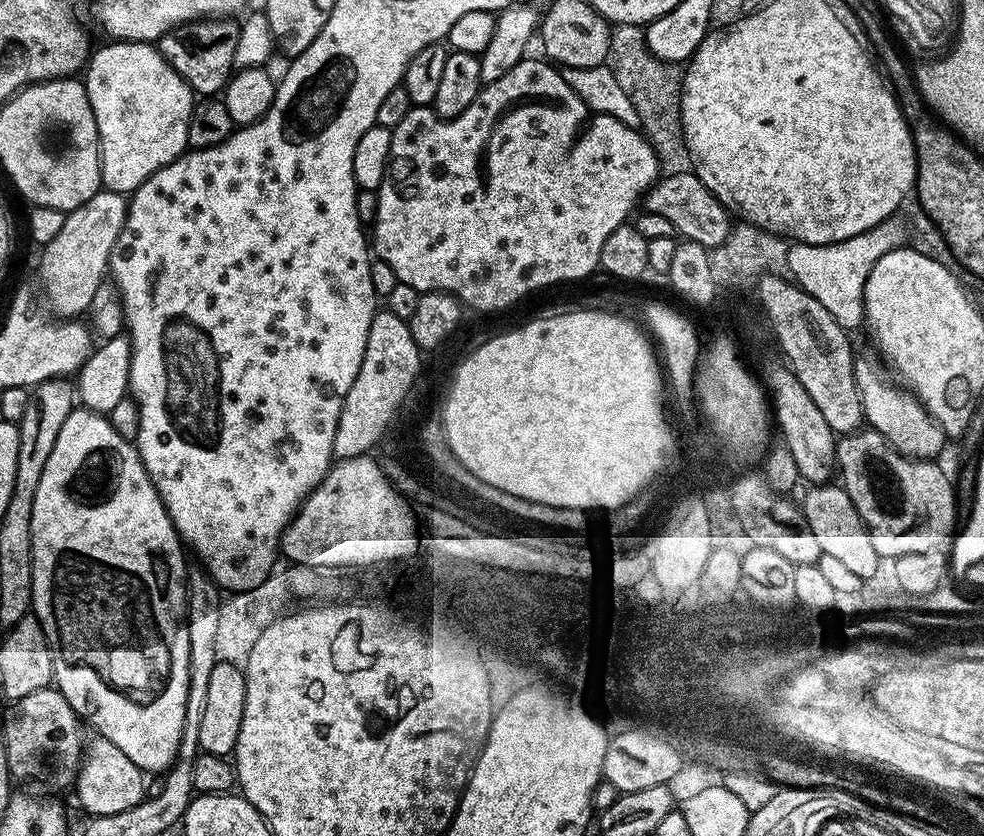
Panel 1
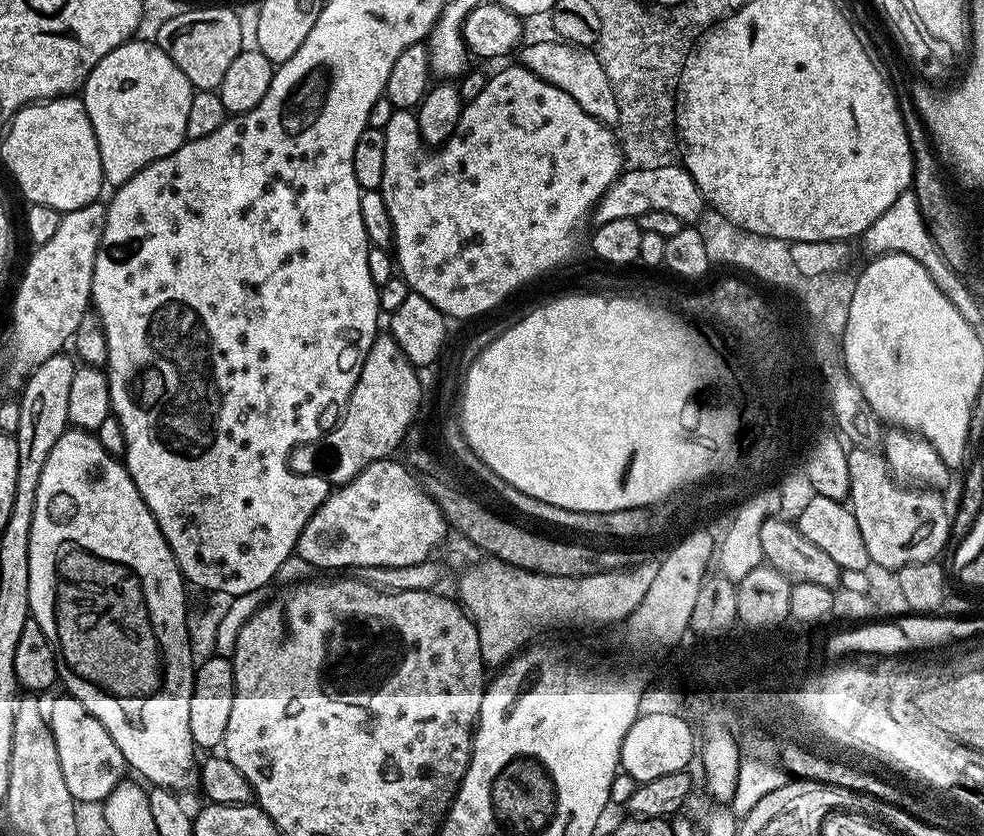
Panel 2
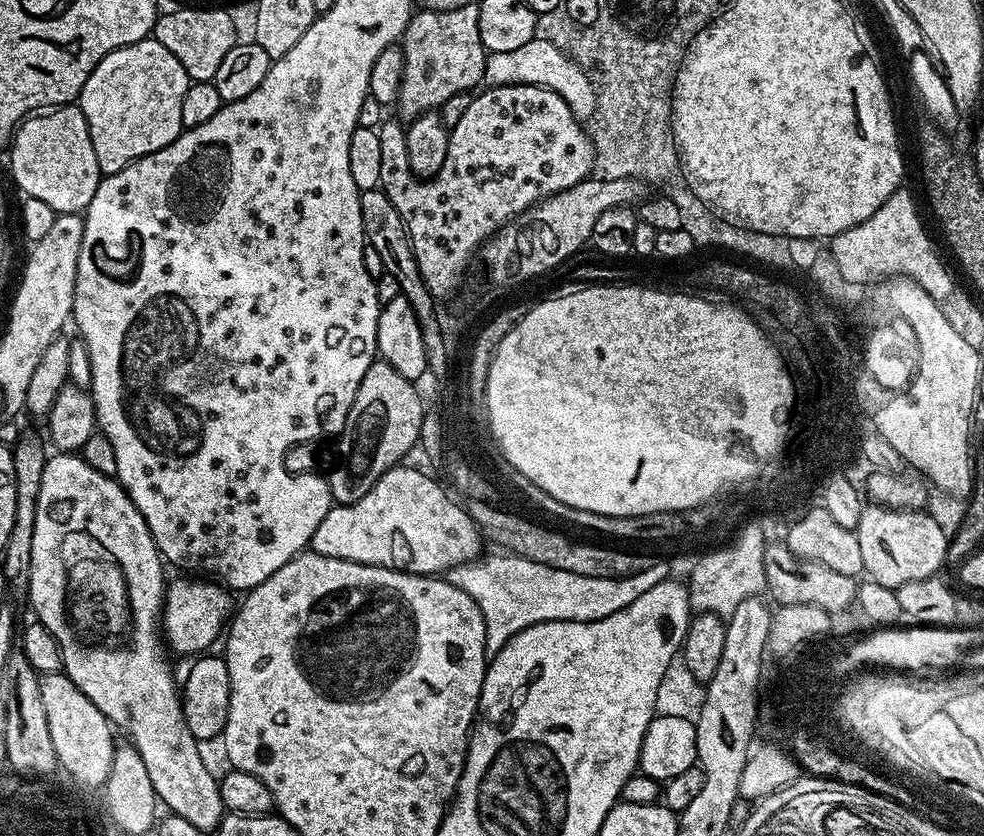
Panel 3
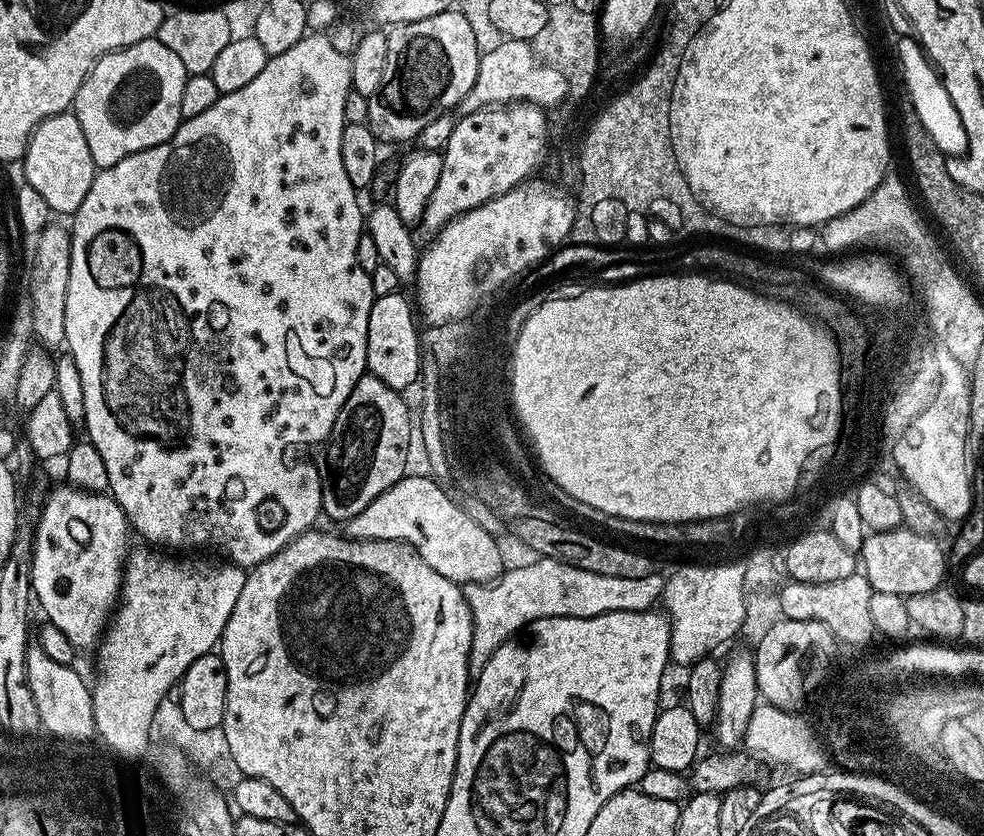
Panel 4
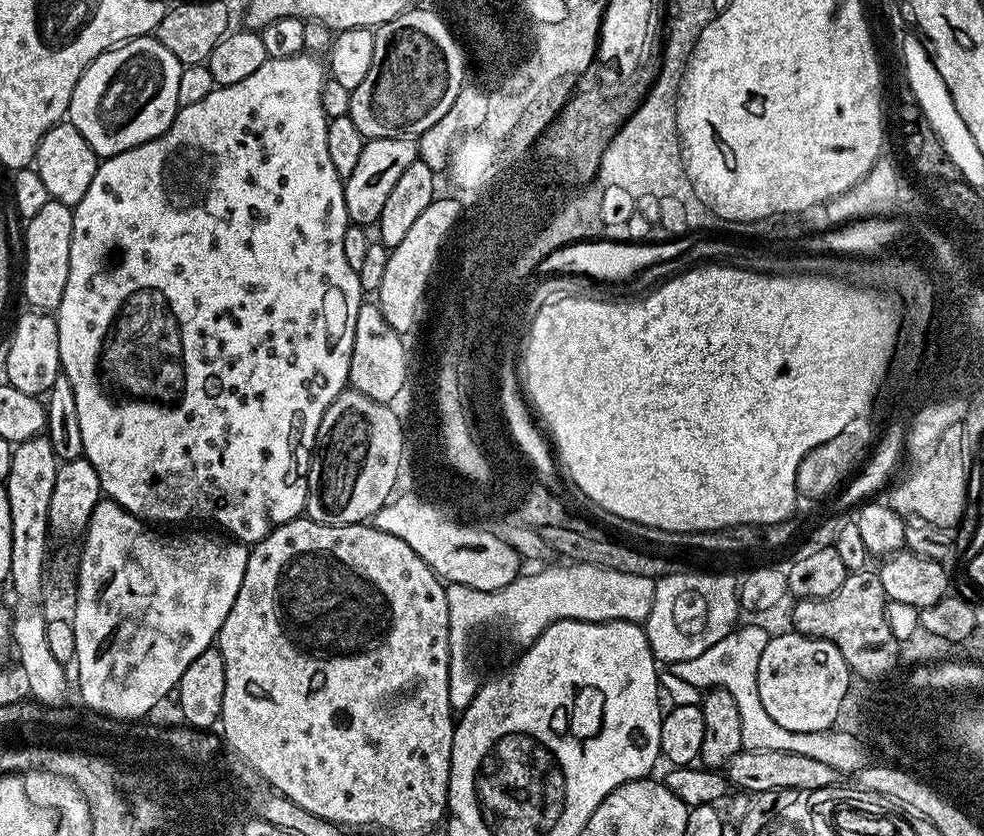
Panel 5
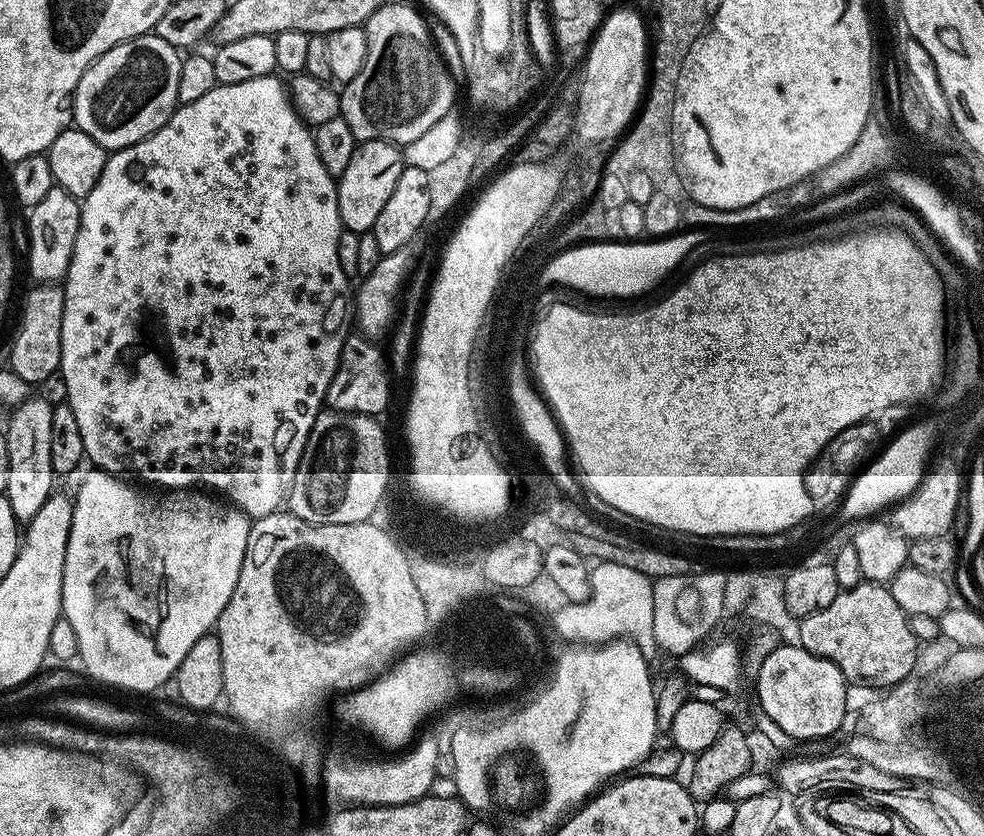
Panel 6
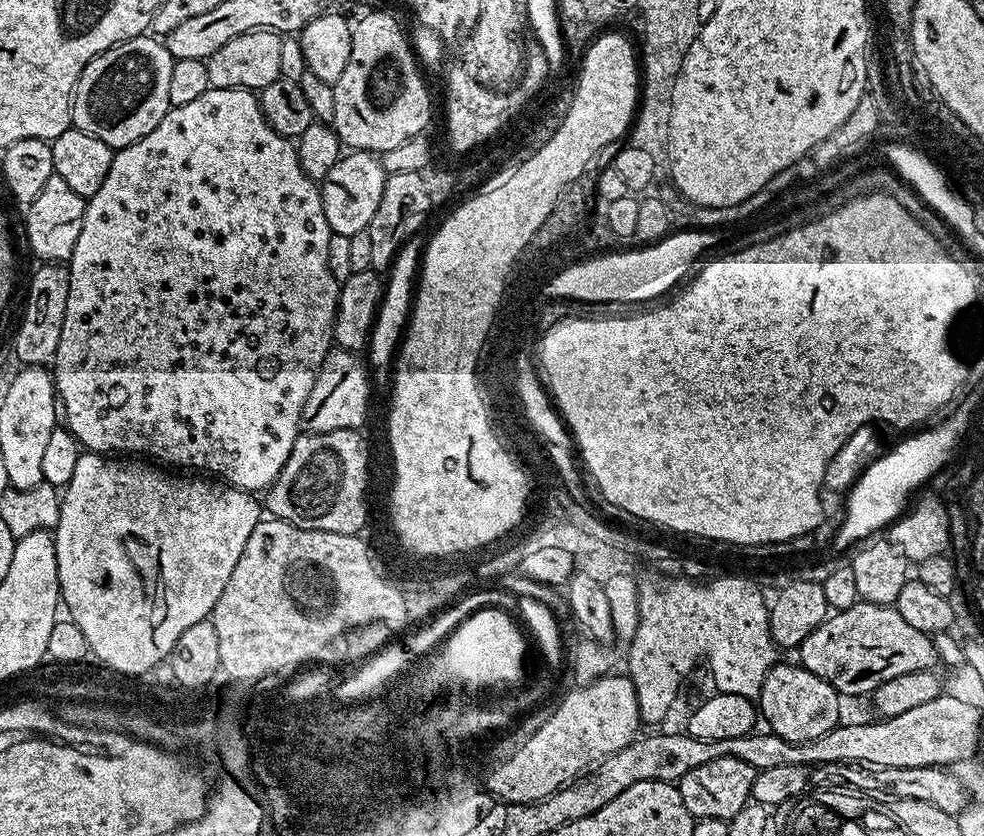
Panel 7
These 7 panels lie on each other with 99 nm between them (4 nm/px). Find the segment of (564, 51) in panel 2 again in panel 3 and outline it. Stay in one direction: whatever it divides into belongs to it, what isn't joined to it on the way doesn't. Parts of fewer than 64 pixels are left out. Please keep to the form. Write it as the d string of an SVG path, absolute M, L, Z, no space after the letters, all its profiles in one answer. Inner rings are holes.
M535 36L530 42L509 52L489 53L485 57L483 83L487 87L510 84L542 86L554 90L569 106L576 120L588 122L596 116L596 87L587 69L544 36Z

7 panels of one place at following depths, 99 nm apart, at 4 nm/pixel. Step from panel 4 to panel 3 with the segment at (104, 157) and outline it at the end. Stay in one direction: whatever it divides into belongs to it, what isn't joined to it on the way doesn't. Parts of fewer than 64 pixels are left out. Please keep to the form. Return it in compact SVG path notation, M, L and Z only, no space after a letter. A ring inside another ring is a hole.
M155 38L114 50L94 66L82 86L78 106L88 123L90 142L94 142L101 173L122 170L130 162L154 154L180 137L182 98L189 83L182 62ZM144 68L150 68L146 72L148 76L142 74Z

